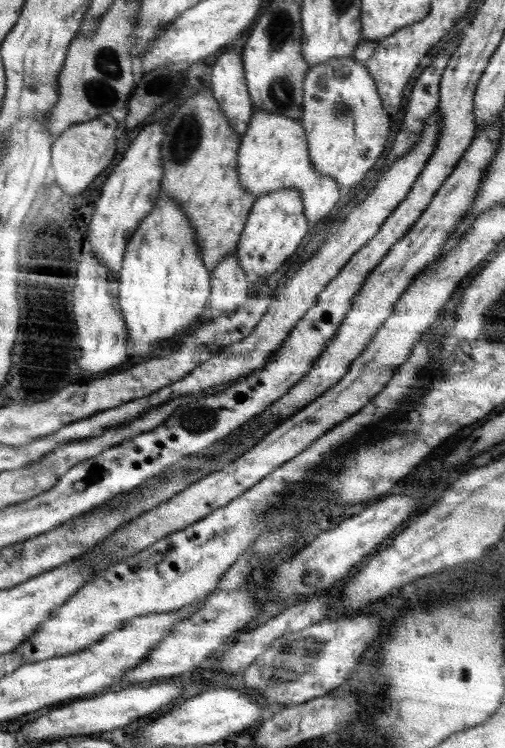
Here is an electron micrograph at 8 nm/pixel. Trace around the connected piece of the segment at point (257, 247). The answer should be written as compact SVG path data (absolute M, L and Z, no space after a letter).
M282 188L256 198L235 250L247 278L255 283L266 282L298 250L308 232L307 224L302 194L298 190Z

